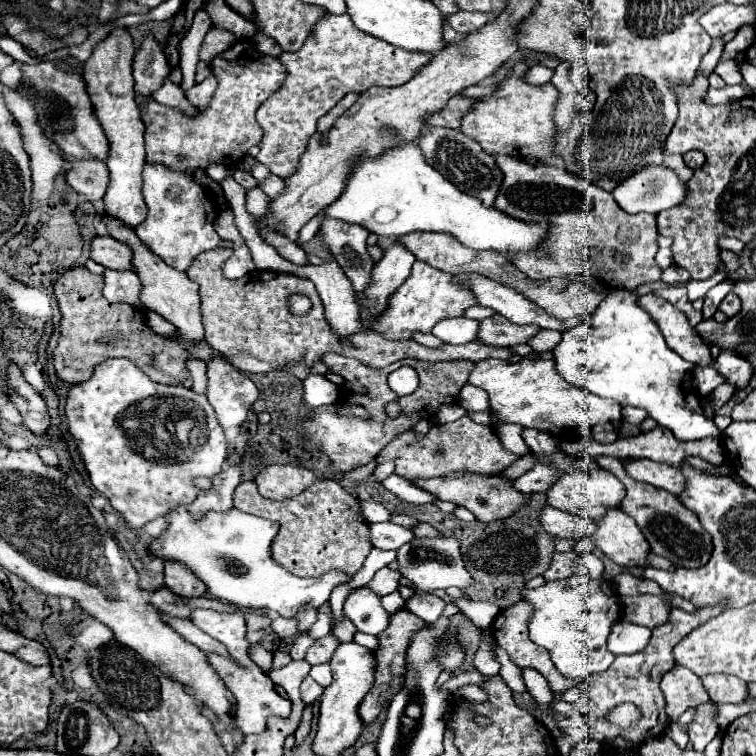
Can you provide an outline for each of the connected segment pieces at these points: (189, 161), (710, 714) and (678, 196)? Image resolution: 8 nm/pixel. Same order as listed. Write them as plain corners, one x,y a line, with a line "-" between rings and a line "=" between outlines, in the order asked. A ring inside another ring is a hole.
234,42
228,50
214,56
210,62
212,72
218,80
218,90
212,98
208,110
200,112
194,120
180,118
180,114
172,108
166,108
154,100
148,102
142,112
142,120
146,126
146,160
168,164
172,170
194,172
196,168
208,168
214,162
232,162
244,158
252,146
258,146
262,140
262,128
256,122
256,110
262,102
266,102
276,88
286,80
286,68
282,64
258,50
250,52
250,42
=
712,700
708,704
702,704
696,708
696,714
694,714
692,722
688,724
688,734
690,734
690,742
694,744
694,750
702,752
706,748
706,744
714,740
714,736
718,732
716,716
718,716
718,710
=
648,164
648,166
640,168
638,172
630,174
622,184
618,184
618,188
614,188
612,196
614,196
614,200
618,200
618,206
622,206
622,210
628,214
638,214
638,212
658,214
660,210
682,204
682,198
688,196
688,188
686,188
686,182
682,182
678,178
678,174
672,168
668,168
666,164

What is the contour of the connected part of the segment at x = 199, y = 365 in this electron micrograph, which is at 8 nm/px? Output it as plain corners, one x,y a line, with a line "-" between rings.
188,360
186,364
188,364
188,368
192,372
192,380
194,380
192,390
198,392
198,394
206,394
206,384
208,384
208,380
206,380
206,362
204,360

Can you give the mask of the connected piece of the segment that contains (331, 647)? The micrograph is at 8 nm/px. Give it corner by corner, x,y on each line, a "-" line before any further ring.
330,631
324,638
317,640
307,651
305,660
315,666
323,663
330,663
330,660
339,646
339,640

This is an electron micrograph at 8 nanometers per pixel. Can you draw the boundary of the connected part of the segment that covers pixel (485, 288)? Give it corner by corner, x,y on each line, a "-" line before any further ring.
458,274
456,280
462,286
470,286
474,290
478,304
494,308
498,314
506,316
514,324
536,324
540,328
550,328
564,332
564,322
556,316
550,316
544,308
538,308
534,302
524,298
514,288
506,288
494,280
484,276
462,276

